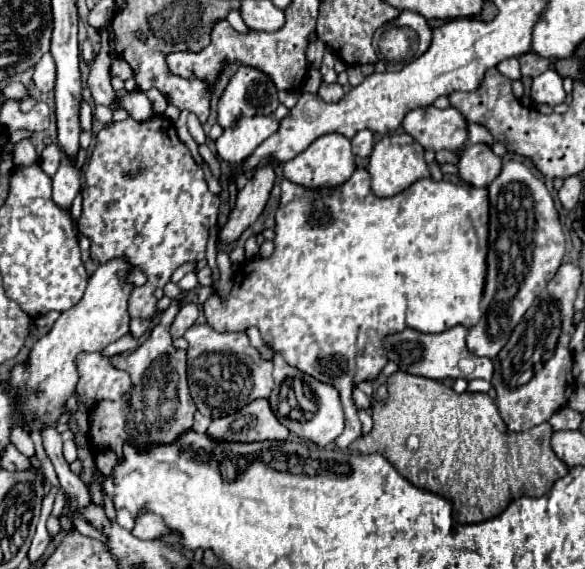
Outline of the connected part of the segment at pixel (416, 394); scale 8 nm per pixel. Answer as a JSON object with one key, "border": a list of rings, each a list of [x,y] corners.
{"border":[[[397,371],[387,379],[387,389],[389,399],[385,405],[381,409],[379,405],[373,407],[373,431],[355,441],[357,451],[363,455],[381,453],[411,485],[449,499],[453,505],[453,517],[459,523],[481,523],[493,519],[519,497],[543,497],[559,477],[567,475],[565,463],[557,459],[549,445],[553,435],[551,425],[543,423],[523,433],[507,433],[507,425],[503,423],[495,401],[487,393],[459,395],[441,381],[403,371]]]}

